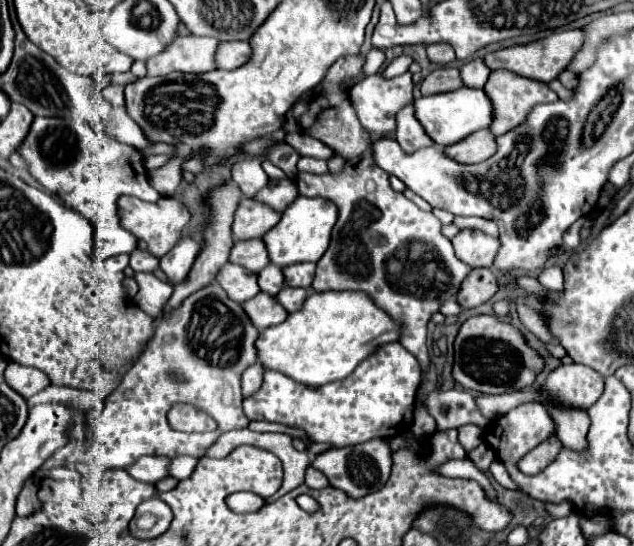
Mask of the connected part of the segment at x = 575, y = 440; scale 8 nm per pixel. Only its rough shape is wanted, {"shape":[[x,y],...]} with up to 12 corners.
{"shape":[[543,403],[563,447],[587,451],[589,417]]}

